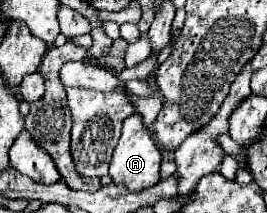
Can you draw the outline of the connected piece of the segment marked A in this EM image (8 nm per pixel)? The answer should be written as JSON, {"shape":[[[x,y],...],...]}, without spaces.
{"shape":[[[130,115],[124,121],[122,127],[122,137],[112,153],[112,163],[110,163],[110,177],[114,179],[114,183],[122,183],[128,191],[142,191],[154,183],[158,183],[160,179],[160,149],[156,147],[156,143],[152,141],[152,137],[148,135],[148,129],[142,125],[140,115]]]}

